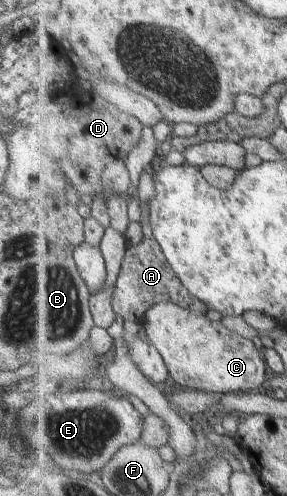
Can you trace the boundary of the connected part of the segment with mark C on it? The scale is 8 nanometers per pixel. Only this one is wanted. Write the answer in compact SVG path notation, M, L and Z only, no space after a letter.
M168 300L147 311L144 326L149 340L163 355L172 379L181 386L228 395L265 389L268 369L263 349L256 347L252 339L224 327L224 323Z

